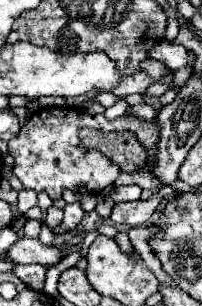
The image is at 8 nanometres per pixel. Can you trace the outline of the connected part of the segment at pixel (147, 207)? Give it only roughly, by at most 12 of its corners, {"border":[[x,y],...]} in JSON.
{"border":[[167,185],[149,201],[115,203],[115,225],[139,227],[149,221],[163,197],[176,190]]}

